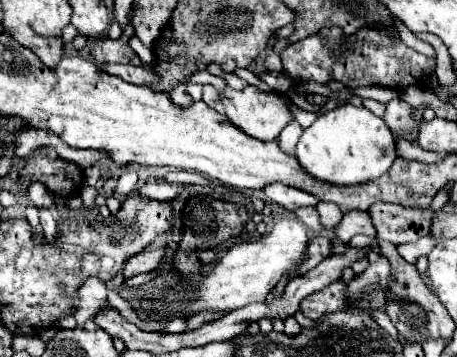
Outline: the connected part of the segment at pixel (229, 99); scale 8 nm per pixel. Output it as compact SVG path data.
M203 85L203 101L207 103L207 107L215 109L217 113L227 115L227 119L235 127L239 127L241 131L245 131L247 135L255 139L277 139L281 129L291 121L291 113L285 101L273 93L259 91L255 85L247 85L241 91L231 89L231 87L215 89L213 85Z

